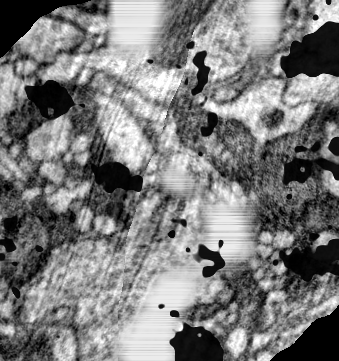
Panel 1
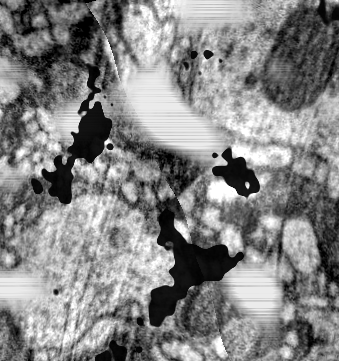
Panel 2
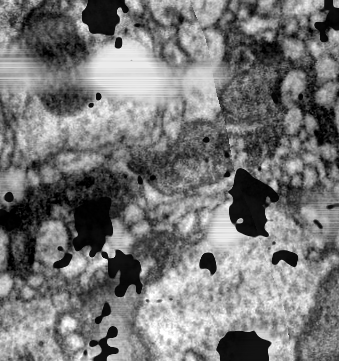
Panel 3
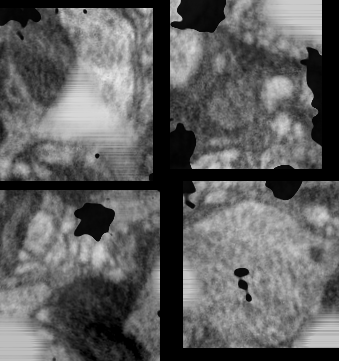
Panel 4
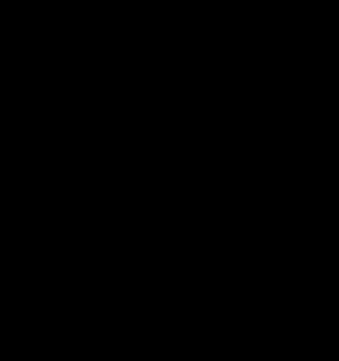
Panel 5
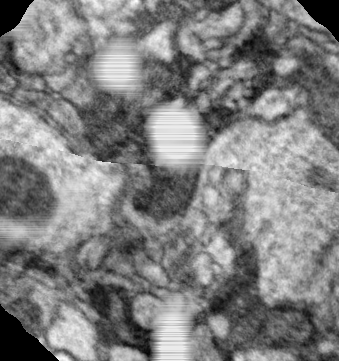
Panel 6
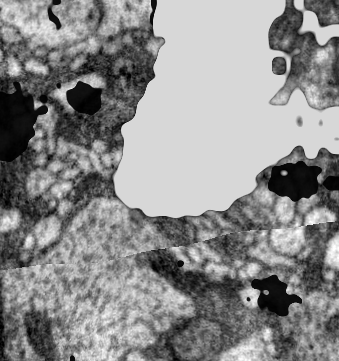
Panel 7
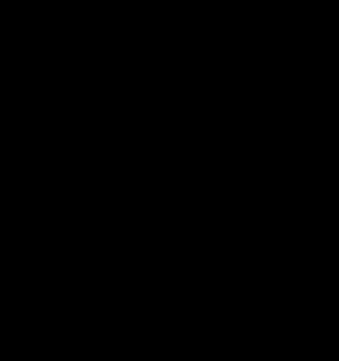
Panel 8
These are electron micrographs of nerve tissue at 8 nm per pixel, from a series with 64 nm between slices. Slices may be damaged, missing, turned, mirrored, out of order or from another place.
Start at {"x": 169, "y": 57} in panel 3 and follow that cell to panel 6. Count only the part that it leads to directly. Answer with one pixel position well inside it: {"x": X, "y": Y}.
{"x": 30, "y": 82}

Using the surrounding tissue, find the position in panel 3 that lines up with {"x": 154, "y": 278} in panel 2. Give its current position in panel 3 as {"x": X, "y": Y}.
{"x": 172, "y": 315}

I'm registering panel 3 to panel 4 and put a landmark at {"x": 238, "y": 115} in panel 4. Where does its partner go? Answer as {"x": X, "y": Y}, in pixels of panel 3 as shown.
{"x": 252, "y": 106}

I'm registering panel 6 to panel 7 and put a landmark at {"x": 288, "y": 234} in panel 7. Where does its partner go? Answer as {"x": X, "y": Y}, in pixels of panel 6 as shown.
{"x": 147, "y": 311}

